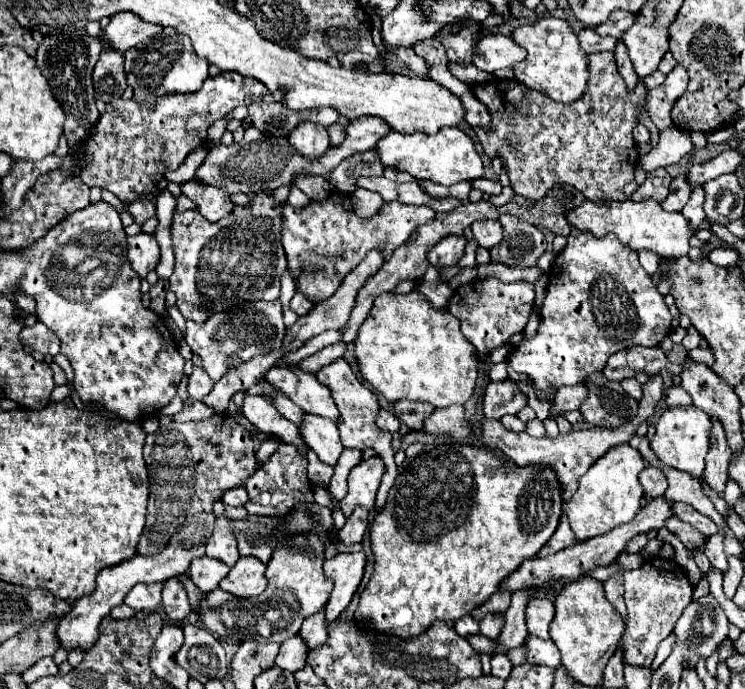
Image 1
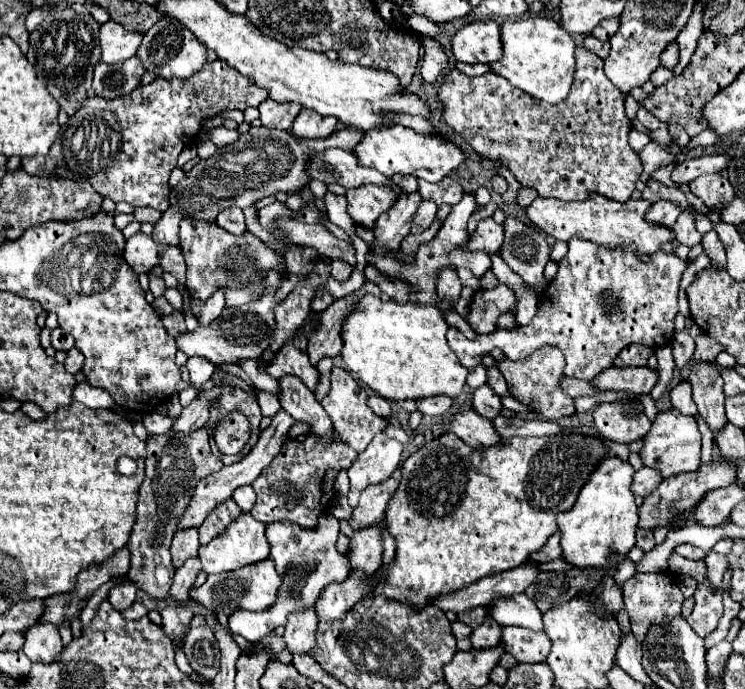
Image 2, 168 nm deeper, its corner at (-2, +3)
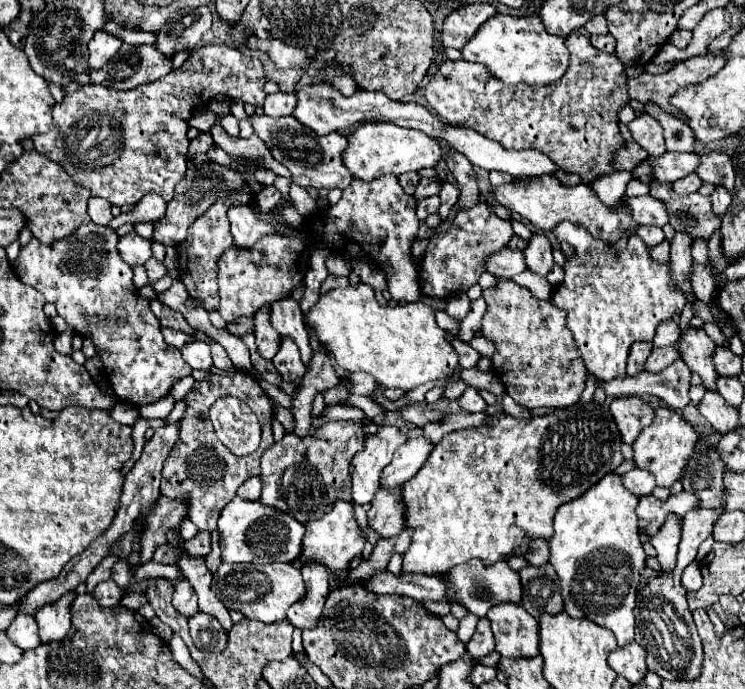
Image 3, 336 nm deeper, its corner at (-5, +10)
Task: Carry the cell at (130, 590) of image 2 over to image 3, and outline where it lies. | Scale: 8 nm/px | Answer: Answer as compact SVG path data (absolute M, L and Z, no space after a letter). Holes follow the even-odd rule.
M106 580L106 582L100 582L96 586L94 596L96 596L98 604L102 604L102 606L116 606L122 600L124 592L114 580Z

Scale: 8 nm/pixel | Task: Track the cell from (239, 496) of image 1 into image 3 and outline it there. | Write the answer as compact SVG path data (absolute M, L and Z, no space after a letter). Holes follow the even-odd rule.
M254 476L254 478L248 478L240 488L238 488L238 496L242 500L260 500L260 478Z

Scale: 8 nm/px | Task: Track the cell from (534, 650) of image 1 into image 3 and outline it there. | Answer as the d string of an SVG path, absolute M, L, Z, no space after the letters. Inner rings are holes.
M498 604L498 608L490 608L488 618L492 622L492 632L496 638L496 652L500 656L508 656L508 658L534 658L538 656L538 620L534 620L520 604Z

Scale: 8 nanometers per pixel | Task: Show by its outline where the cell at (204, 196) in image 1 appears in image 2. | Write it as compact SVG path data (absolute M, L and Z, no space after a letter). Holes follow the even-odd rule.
M223 209L219 215L217 215L217 221L215 221L221 229L233 233L233 235L245 235L247 231L247 225L245 225L245 217L243 217L243 211L241 209Z

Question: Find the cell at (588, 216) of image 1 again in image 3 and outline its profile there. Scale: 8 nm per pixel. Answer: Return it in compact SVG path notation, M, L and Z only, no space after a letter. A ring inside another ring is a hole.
M540 176L528 184L516 184L516 182L502 184L494 190L494 198L498 204L520 214L524 220L532 222L540 230L554 230L560 222L568 220L576 226L584 226L588 232L592 232L592 236L602 238L608 244L616 244L620 236L630 236L634 234L634 228L638 228L638 224L630 220L630 212L626 212L626 204L618 202L616 208L610 208L598 198L592 186L588 184L566 186L554 176Z

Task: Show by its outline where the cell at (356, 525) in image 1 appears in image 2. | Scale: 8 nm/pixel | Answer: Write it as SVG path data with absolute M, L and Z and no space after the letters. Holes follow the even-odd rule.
M397 467L389 479L369 485L361 495L359 505L353 509L353 517L351 517L349 525L353 529L359 529L359 527L371 527L371 525L377 525L379 521L383 521L389 499L397 491L399 483L401 483L401 467Z

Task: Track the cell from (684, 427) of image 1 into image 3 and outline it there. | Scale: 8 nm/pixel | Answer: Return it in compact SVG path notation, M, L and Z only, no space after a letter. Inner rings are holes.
M660 406L656 410L654 422L650 426L646 426L634 442L634 462L638 468L652 472L656 476L658 486L670 488L676 480L680 480L688 458L694 454L696 440L698 440L698 432L694 430L694 426L690 422L686 422L672 408Z

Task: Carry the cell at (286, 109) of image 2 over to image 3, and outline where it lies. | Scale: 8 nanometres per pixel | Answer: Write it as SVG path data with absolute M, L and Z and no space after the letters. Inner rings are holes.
M276 92L276 94L270 94L266 96L266 102L264 102L264 114L266 116L272 116L272 118L282 118L282 116L290 116L296 108L296 94L288 94L288 92Z

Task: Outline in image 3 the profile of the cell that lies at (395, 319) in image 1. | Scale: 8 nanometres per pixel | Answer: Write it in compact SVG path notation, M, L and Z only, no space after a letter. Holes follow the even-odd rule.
M358 284L322 294L318 304L306 314L306 322L346 372L366 372L386 388L412 390L426 382L446 380L458 368L458 354L434 316L434 310L422 300L380 306L372 286Z

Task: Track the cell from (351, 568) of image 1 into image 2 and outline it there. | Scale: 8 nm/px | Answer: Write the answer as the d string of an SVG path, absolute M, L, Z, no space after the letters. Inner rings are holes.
M377 525L355 529L351 543L349 543L349 555L353 569L363 569L367 575L371 575L375 569L381 567L383 557L383 537L381 529Z

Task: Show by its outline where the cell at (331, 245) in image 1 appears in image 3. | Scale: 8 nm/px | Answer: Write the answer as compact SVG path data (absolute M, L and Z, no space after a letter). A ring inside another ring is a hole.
M430 196L430 198L424 198L418 202L418 208L416 208L416 216L420 222L426 222L428 214L432 212L438 212L438 206L440 206L440 198L438 196Z

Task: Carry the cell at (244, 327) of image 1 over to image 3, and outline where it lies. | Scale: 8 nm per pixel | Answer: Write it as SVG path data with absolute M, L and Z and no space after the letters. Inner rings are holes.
M162 328L162 334L164 334L166 344L170 344L170 346L174 346L174 348L182 348L182 346L186 346L188 342L194 342L194 340L196 340L194 334L186 334L186 332L172 330L172 328Z

